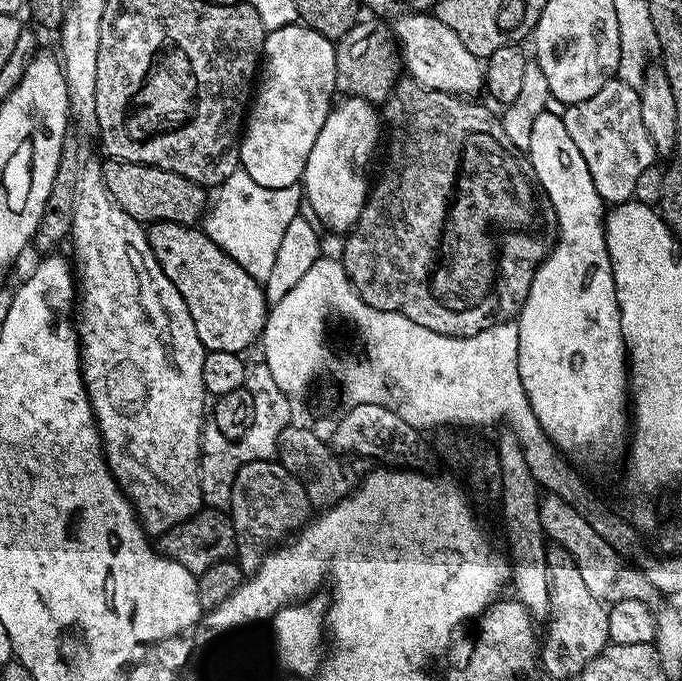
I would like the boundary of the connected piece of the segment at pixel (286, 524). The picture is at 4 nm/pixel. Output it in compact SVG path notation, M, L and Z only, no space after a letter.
M275 459L255 460L243 464L232 480L230 515L236 531L235 559L245 573L251 574L270 550L307 524L310 505L302 482L298 482L298 478L290 474L290 470L286 470Z

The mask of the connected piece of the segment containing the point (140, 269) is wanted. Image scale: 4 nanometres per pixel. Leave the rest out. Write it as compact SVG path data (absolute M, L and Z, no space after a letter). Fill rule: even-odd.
M85 159L82 173L78 176L75 187L74 222L71 223L70 244L76 247L80 255L78 264L78 339L80 341L80 370L84 374L84 388L88 392L88 401L100 431L100 442L104 450L104 461L116 479L116 484L127 496L128 501L136 509L136 518L140 521L149 537L159 538L163 532L174 526L184 524L200 511L204 504L200 489L200 437L206 423L206 393L202 382L202 362L206 349L198 338L198 330L194 330L194 318L190 318L190 310L186 310L186 302L182 302L182 294L166 278L162 266L154 258L149 244L147 229L140 221L131 218L126 210L122 210L114 202L104 184L103 163Z

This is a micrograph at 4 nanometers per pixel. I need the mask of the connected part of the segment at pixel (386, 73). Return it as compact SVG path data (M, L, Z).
M361 19L346 35L335 41L336 92L357 96L380 106L387 100L397 80L401 79L402 61L393 29L376 20Z

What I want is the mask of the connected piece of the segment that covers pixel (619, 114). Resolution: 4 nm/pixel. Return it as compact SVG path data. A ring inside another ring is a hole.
M613 78L586 102L569 104L563 112L564 125L574 138L574 146L586 158L590 178L594 178L594 190L603 198L605 205L625 204L634 197L634 186L642 170L653 167L657 159L656 148L646 134L642 122L642 106L637 89Z

